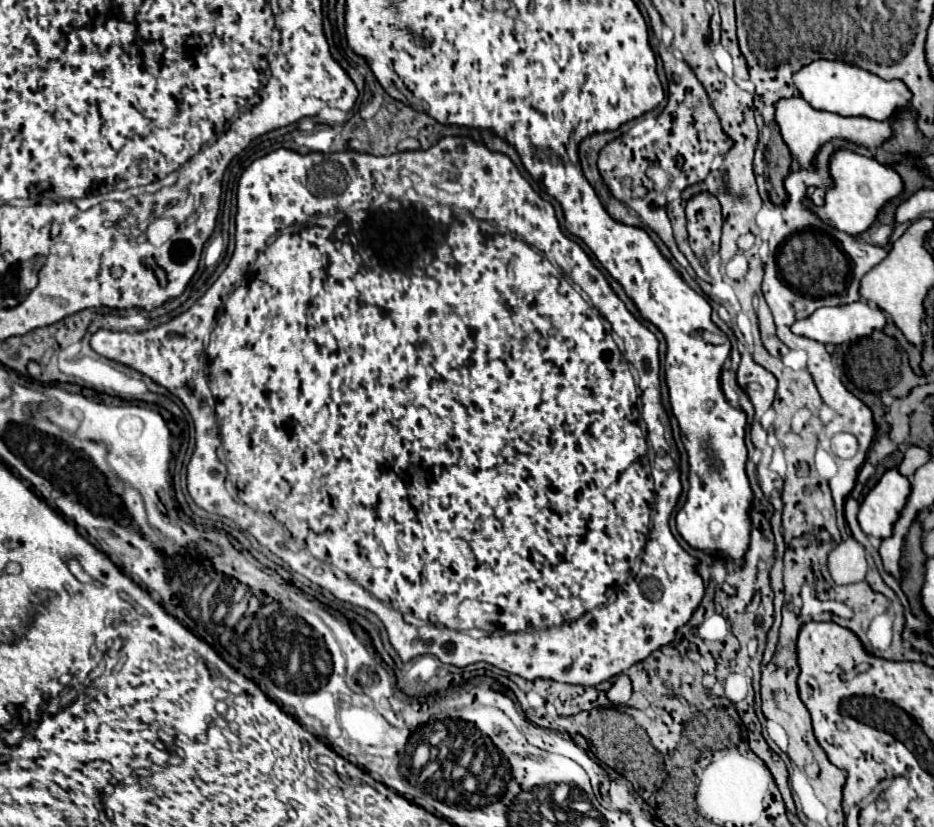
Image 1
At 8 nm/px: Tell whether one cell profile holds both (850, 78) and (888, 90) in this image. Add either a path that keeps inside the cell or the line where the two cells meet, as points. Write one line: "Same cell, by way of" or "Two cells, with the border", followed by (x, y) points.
Same cell, by way of (868, 97)

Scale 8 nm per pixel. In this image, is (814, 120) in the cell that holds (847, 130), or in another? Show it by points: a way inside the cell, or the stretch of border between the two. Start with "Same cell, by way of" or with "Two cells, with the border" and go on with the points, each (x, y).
Same cell, by way of (832, 122)

